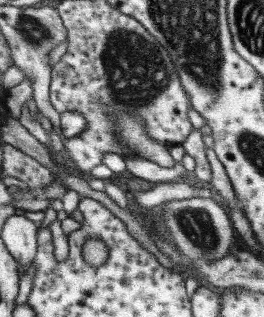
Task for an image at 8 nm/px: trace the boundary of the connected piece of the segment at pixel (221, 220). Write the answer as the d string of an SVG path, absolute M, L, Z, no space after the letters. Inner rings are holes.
M195 197L187 200L171 200L162 206L167 233L187 258L191 260L203 258L215 262L231 254L235 241L234 224L221 204L210 198Z

